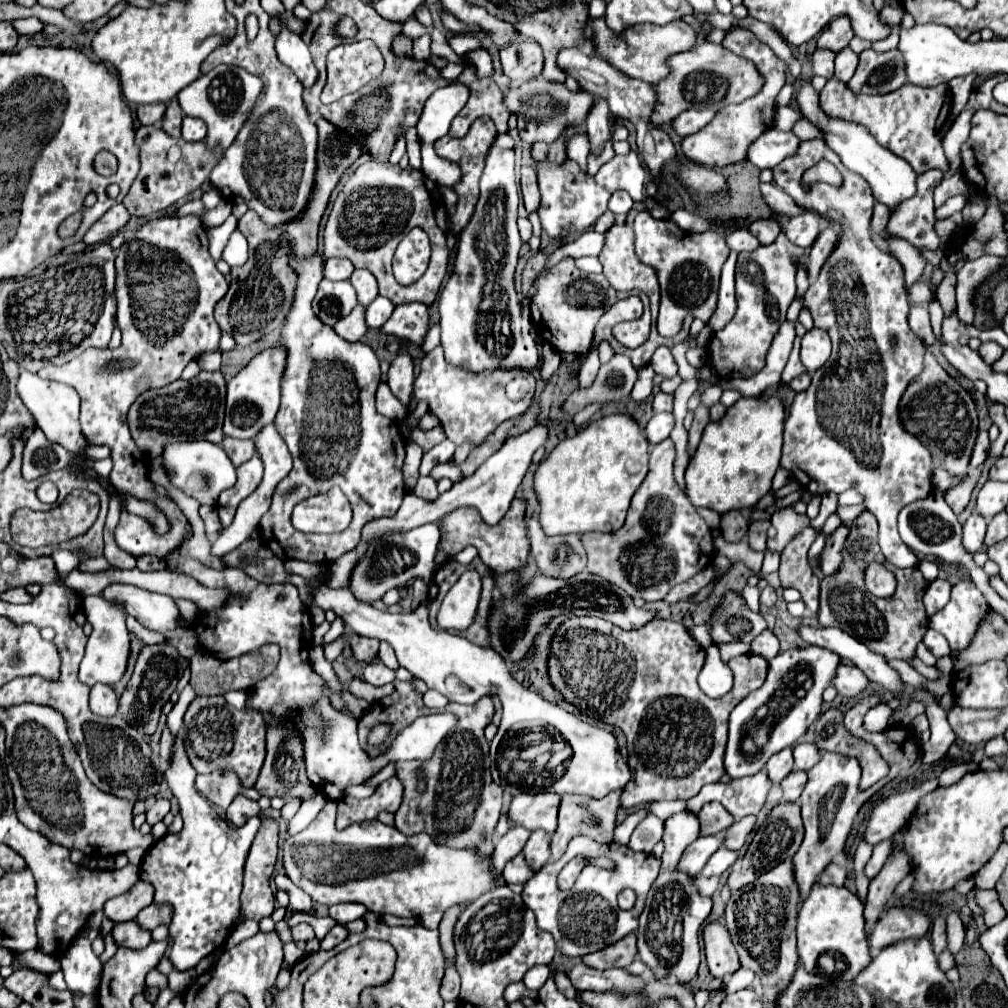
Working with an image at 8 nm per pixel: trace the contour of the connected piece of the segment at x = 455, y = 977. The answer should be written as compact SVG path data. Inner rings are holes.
M447 967L445 977L443 977L443 985L441 985L441 997L445 1001L457 1001L459 997L459 973L455 967Z

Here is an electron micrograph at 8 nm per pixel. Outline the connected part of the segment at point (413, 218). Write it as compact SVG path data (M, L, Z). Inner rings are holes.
M367 161L355 169L333 203L323 231L323 255L349 259L355 267L371 271L379 283L379 295L387 297L393 305L405 305L413 301L431 305L441 289L443 279L447 277L449 267L447 213L439 207L443 207L439 189L427 179L423 171L417 171L413 167L401 169L399 165L395 167L389 161ZM413 227L421 227L431 239L431 271L427 279L421 277L421 281L417 283L399 285L391 273L391 259L395 247L399 245L399 239L403 239Z

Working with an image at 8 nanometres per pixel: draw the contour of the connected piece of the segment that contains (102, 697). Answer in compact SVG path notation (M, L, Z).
M97 683L91 687L91 699L89 699L91 711L95 715L103 715L103 717L111 717L117 713L117 695L109 685Z

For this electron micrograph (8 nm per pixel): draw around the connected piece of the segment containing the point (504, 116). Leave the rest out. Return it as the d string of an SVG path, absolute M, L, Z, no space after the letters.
M467 65L467 69L455 79L455 83L467 85L471 95L469 95L467 105L463 107L451 123L448 132L450 137L463 137L469 131L469 125L481 115L491 117L499 133L507 133L509 111L501 103L503 93L493 79L485 77L485 79L479 81L479 77L475 73L475 67Z

